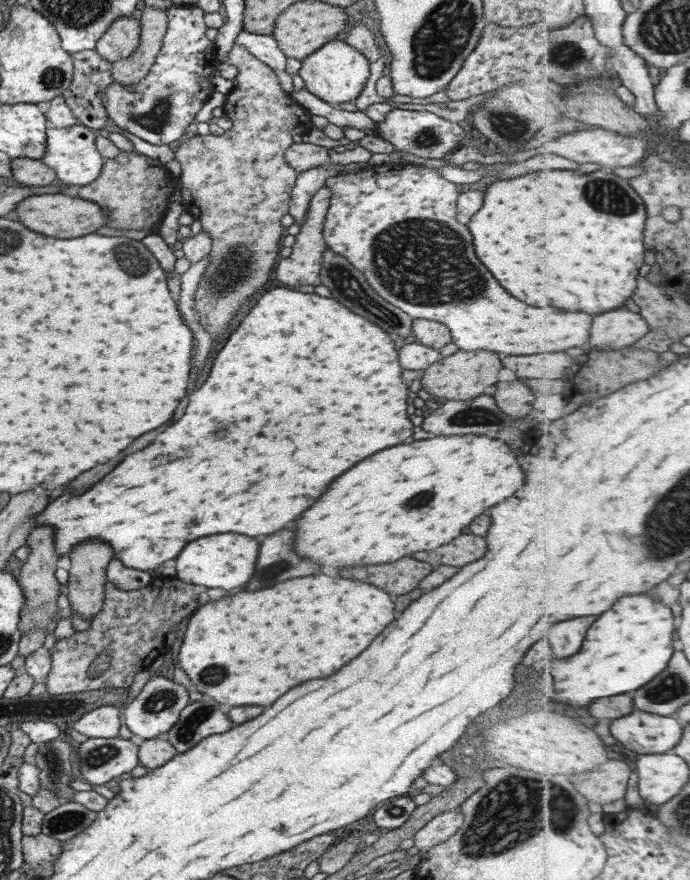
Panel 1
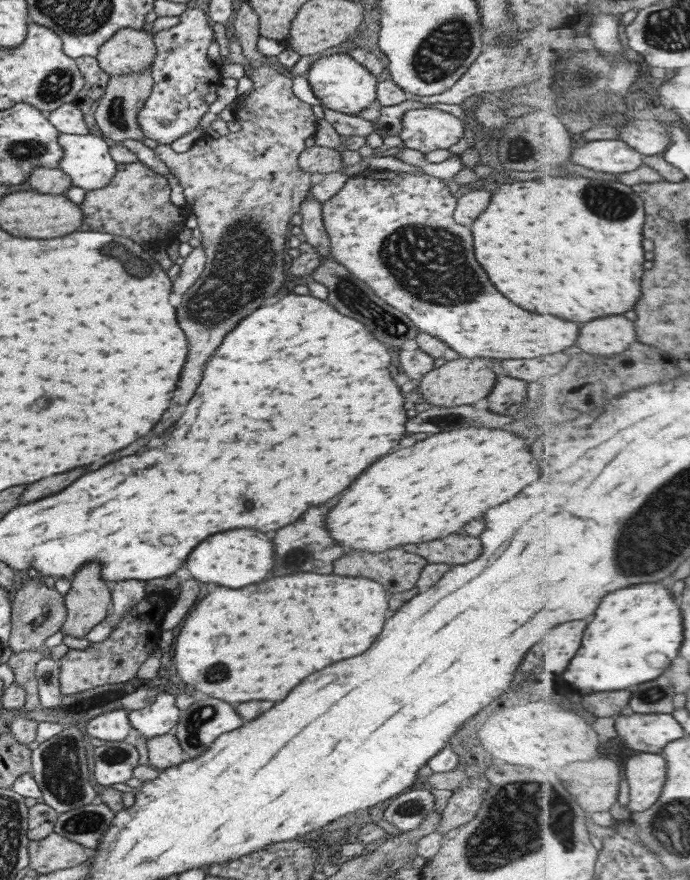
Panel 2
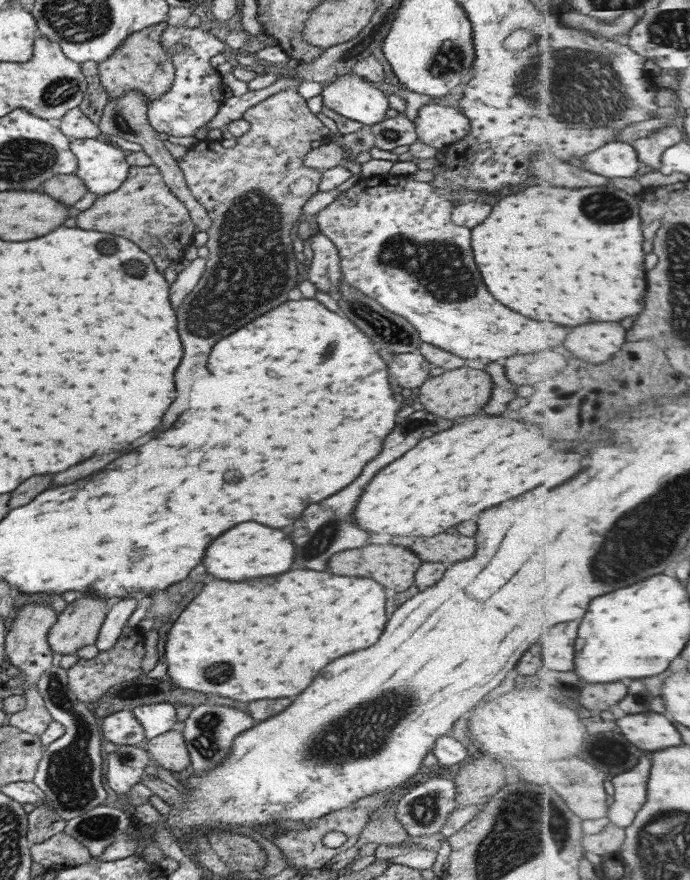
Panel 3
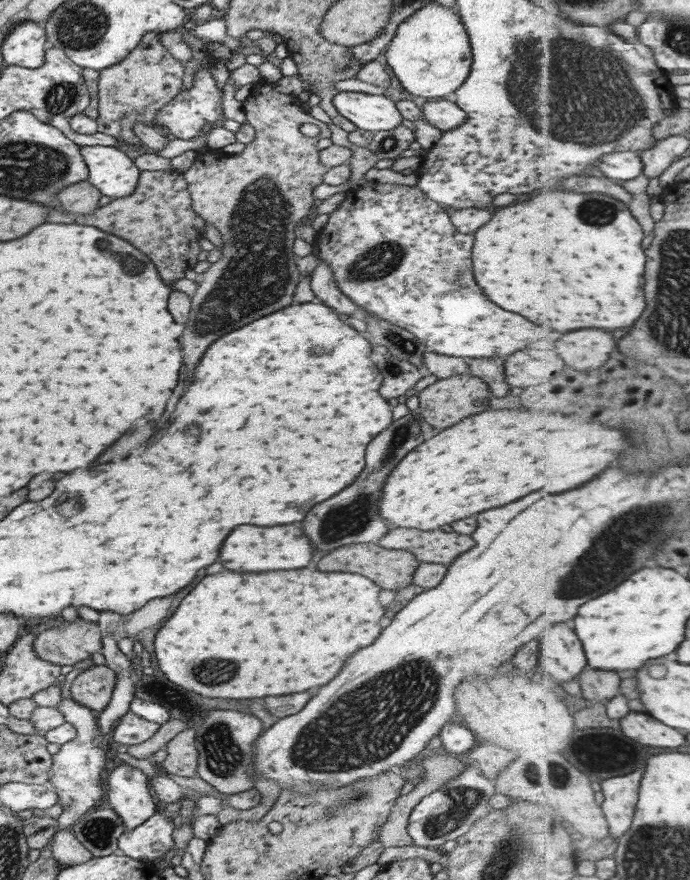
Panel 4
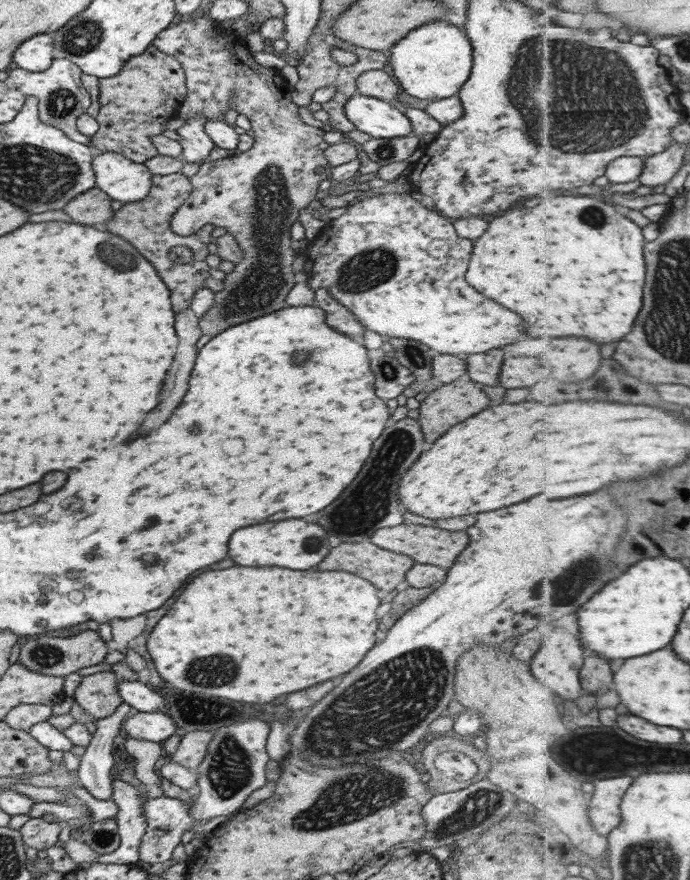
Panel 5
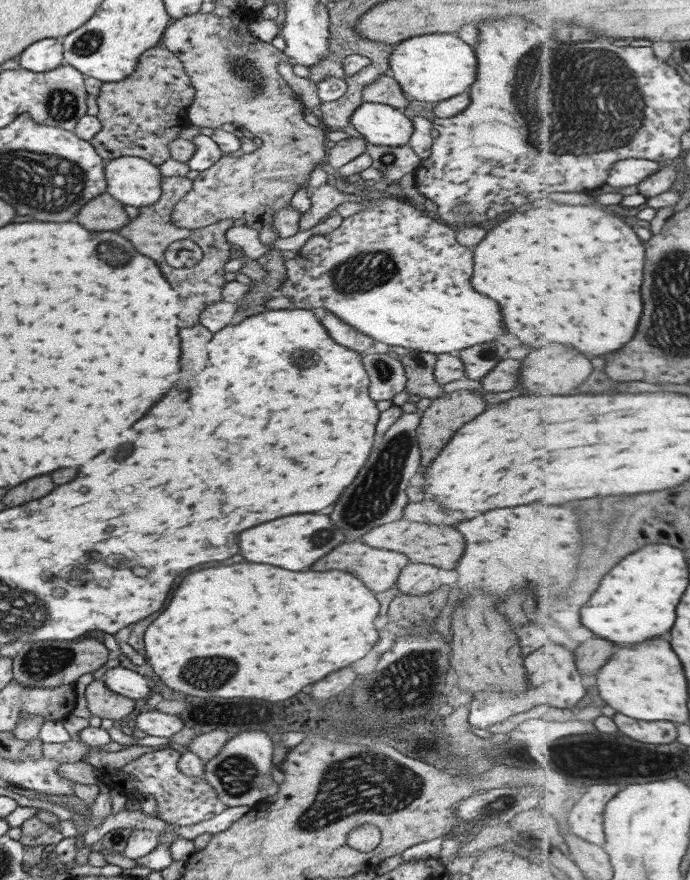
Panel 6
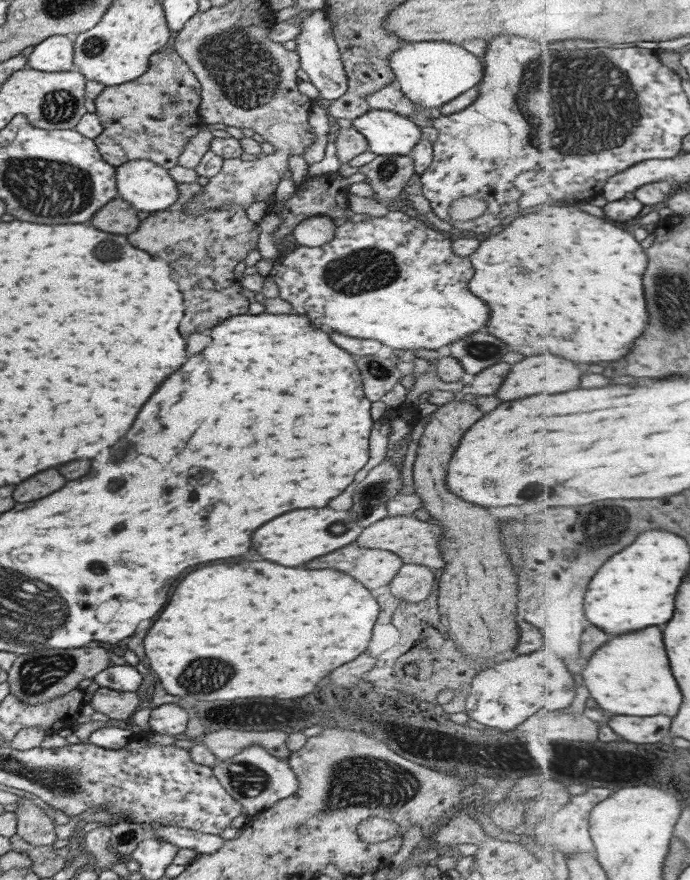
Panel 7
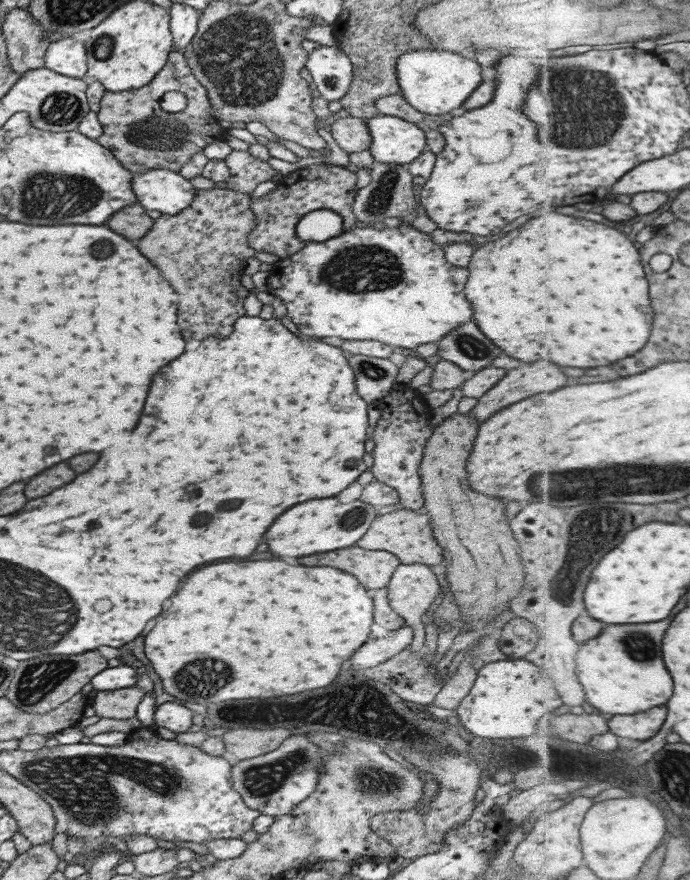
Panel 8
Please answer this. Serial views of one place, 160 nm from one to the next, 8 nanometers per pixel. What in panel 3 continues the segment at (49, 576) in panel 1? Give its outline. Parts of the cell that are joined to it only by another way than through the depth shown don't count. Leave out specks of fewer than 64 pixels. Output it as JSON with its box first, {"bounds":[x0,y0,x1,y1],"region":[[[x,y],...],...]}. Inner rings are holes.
{"bounds":[3,602,58,689],"region":[[[29,602],[23,604],[17,610],[13,610],[14,618],[9,624],[4,639],[5,664],[17,668],[19,675],[13,679],[3,678],[3,684],[8,688],[30,689],[37,688],[40,677],[47,672],[51,666],[52,652],[47,646],[47,633],[50,626],[56,621],[58,613],[47,604],[41,602]]]}

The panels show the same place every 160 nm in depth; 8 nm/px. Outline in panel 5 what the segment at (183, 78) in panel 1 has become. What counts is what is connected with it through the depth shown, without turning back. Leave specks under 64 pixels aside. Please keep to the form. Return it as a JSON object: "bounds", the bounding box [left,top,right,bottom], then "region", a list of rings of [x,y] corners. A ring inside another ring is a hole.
{"bounds":[176,115,213,163],"region":[[[195,115],[184,119],[185,123],[176,129],[179,135],[178,143],[181,145],[180,158],[183,163],[206,162],[209,150],[213,148],[212,140],[205,134],[204,122],[206,118]]]}

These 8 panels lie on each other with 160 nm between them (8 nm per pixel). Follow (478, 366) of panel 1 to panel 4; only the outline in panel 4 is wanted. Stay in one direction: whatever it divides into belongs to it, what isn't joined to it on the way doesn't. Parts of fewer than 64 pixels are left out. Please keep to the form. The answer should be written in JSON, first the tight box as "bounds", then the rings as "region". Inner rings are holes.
{"bounds":[417,372,489,428],"region":[[[463,372],[458,375],[450,376],[446,379],[437,379],[432,384],[421,389],[417,393],[418,411],[417,414],[427,422],[432,428],[447,428],[451,424],[457,424],[459,420],[487,410],[487,400],[489,392],[483,380],[479,377]]]}

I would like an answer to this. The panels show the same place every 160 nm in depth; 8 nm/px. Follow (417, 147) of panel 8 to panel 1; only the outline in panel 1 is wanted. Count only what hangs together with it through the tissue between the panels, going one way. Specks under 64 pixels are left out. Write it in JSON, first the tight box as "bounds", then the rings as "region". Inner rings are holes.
{"bounds":[297,39,369,106],"region":[[[333,39],[315,52],[300,60],[297,74],[304,82],[304,89],[331,106],[349,102],[361,92],[369,74],[369,60],[345,41]]]}

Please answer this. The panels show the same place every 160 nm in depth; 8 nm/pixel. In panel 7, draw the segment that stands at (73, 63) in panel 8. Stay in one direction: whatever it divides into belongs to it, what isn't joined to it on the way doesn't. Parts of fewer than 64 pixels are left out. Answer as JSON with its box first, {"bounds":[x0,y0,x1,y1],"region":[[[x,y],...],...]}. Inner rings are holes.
{"bounds":[26,35,75,72],"region":[[[53,35],[39,42],[26,57],[26,67],[43,72],[75,70],[72,37]]]}

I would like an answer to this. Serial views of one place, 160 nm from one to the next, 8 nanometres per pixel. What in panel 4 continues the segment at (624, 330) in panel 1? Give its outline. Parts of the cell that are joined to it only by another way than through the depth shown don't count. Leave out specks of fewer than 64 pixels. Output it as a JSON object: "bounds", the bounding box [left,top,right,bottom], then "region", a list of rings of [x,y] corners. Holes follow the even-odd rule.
{"bounds":[557,328,617,371],"region":[[[591,328],[565,334],[557,342],[557,352],[565,359],[567,368],[589,371],[601,368],[611,358],[617,344],[613,332]]]}

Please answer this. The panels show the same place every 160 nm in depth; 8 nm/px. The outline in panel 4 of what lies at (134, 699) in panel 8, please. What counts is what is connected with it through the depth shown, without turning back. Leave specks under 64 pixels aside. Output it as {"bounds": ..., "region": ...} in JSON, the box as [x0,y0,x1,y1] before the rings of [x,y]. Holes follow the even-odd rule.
{"bounds":[70,666,114,713],"region":[[[93,666],[82,671],[71,682],[70,696],[89,710],[100,713],[109,704],[114,689],[114,675],[107,666]]]}

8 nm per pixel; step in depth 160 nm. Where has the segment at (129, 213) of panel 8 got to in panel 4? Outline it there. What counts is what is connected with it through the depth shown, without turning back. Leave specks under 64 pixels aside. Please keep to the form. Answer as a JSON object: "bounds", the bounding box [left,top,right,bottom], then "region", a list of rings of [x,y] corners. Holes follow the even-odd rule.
{"bounds":[56,181,101,214],"region":[[[81,181],[71,184],[67,188],[63,188],[56,193],[57,202],[63,210],[67,212],[81,212],[81,214],[89,214],[97,207],[97,200],[101,194],[89,184],[89,181]]]}

